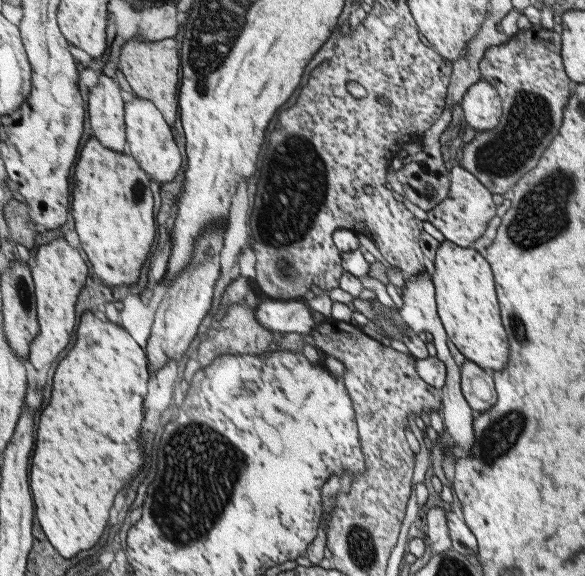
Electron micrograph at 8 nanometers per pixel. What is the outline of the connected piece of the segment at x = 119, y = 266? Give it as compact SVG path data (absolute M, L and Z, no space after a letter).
M90 136L83 148L79 167L76 167L75 199L72 214L76 221L81 247L87 251L93 269L104 279L108 286L133 285L139 283L145 263L157 241L157 207L153 193L152 175L143 169L133 155L115 151L107 147L99 136Z

